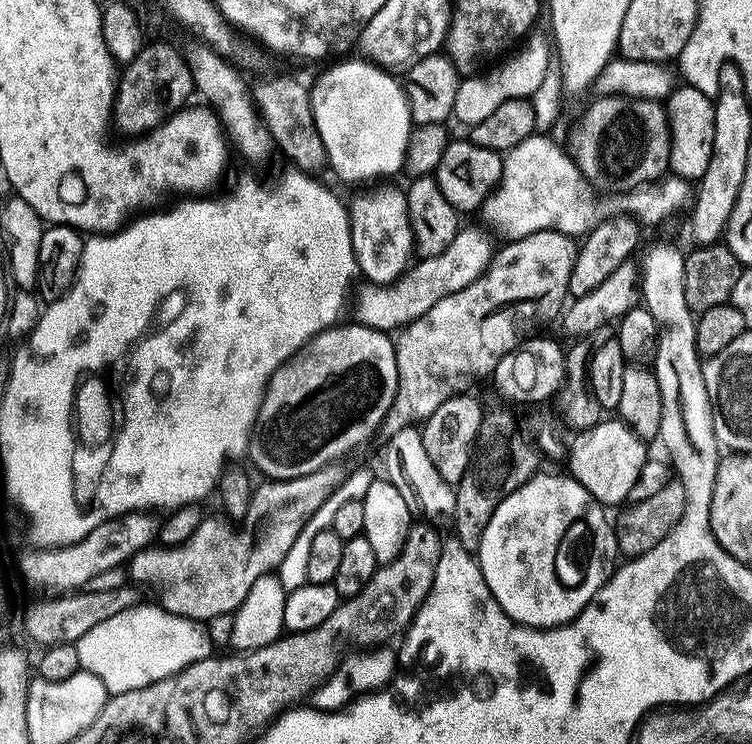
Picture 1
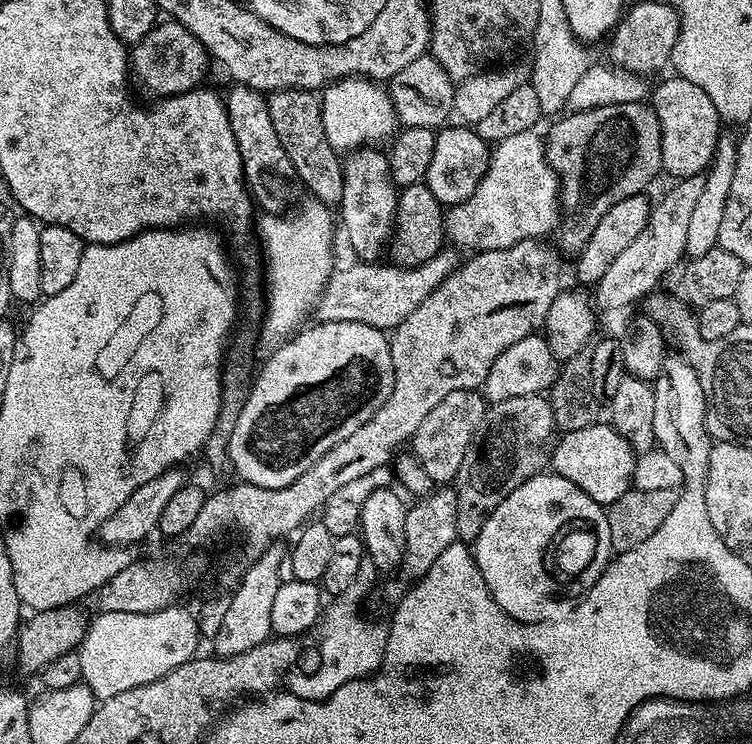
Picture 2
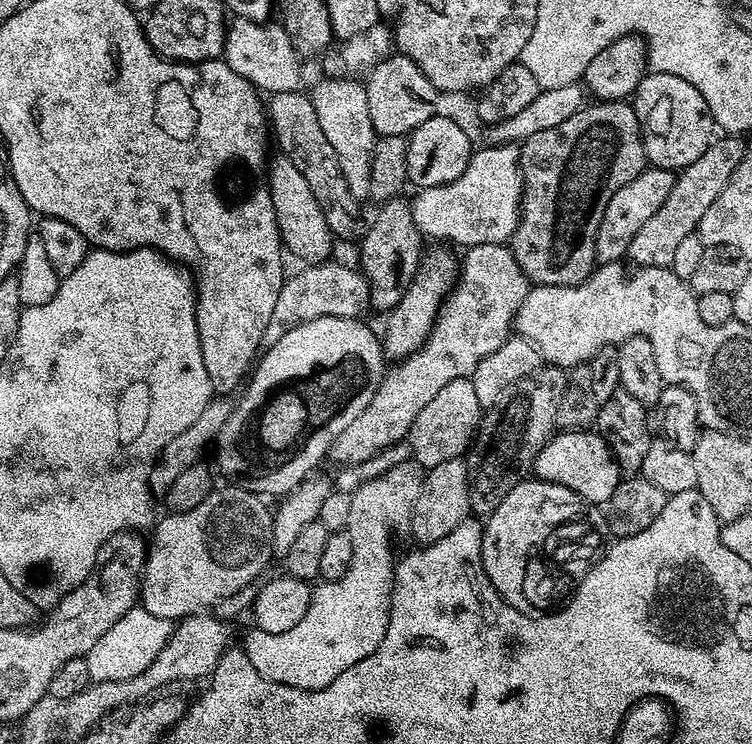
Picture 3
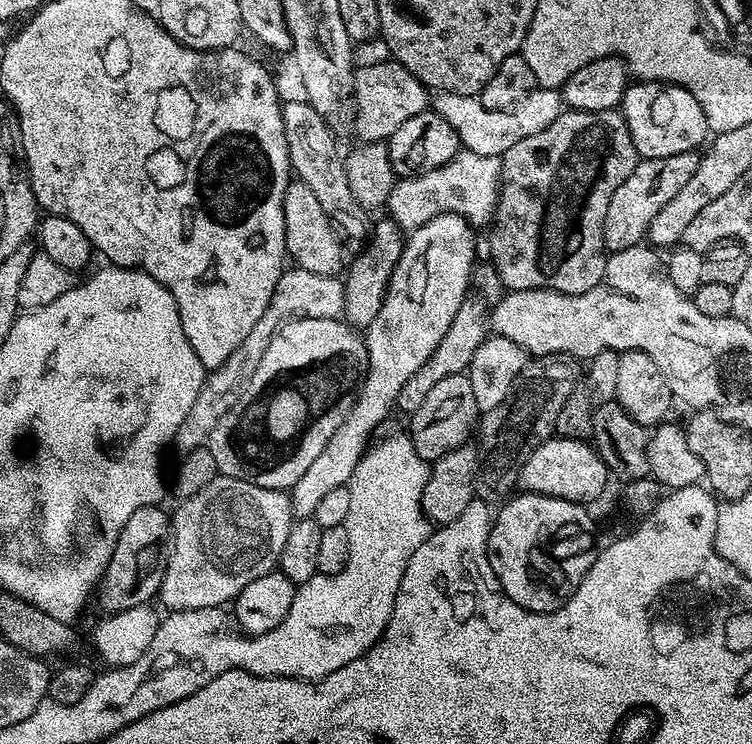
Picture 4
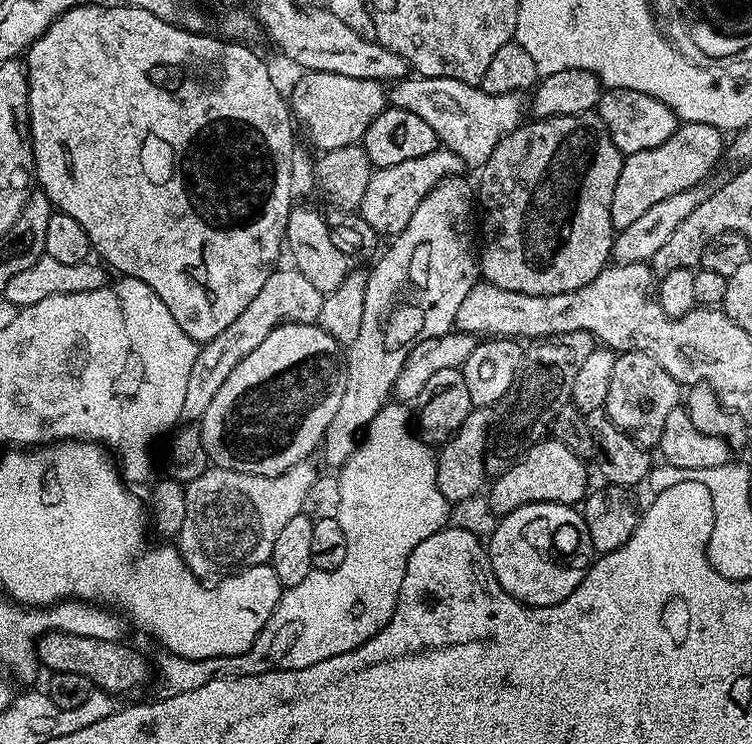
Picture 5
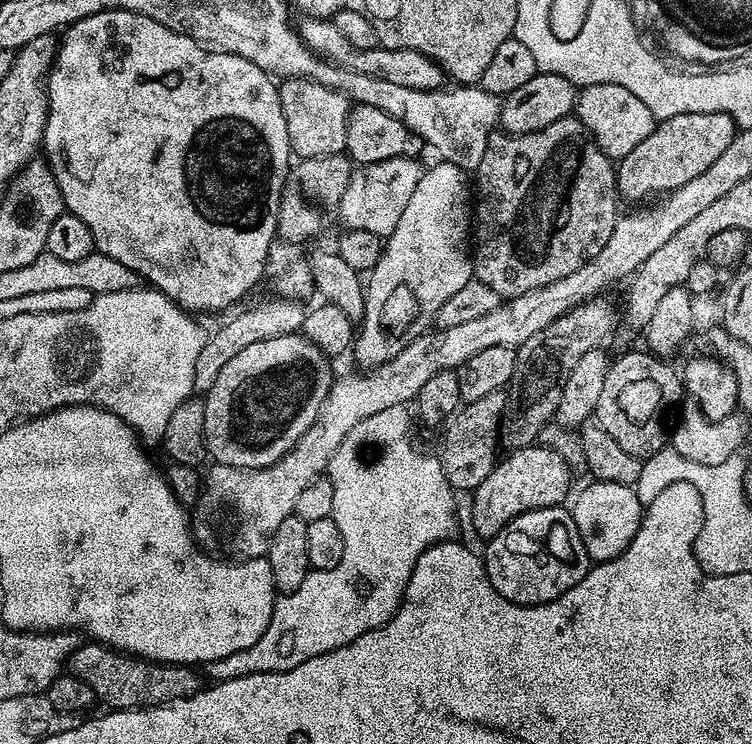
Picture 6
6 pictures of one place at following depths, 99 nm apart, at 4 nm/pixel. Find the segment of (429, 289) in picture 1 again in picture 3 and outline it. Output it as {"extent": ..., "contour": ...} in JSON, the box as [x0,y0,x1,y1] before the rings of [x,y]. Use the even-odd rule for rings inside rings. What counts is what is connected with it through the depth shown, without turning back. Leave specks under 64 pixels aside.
{"extent":[263,262,368,346],"contour":[[[325,262],[322,264],[310,264],[301,267],[301,272],[296,272],[285,279],[282,290],[278,294],[278,302],[274,302],[274,314],[270,314],[270,322],[264,331],[263,343],[271,346],[278,342],[278,338],[282,338],[282,334],[286,334],[292,328],[298,327],[299,324],[305,324],[311,320],[318,318],[326,318],[327,316],[350,316],[359,317],[360,307],[365,307],[368,299],[368,281],[355,267],[347,268],[344,264],[332,264],[333,262]]]}

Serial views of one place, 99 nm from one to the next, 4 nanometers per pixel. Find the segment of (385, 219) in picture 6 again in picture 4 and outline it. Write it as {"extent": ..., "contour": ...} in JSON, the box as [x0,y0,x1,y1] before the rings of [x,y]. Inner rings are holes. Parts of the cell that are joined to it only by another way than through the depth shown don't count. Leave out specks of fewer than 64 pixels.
{"extent":[386,150,500,230],"contour":[[[467,150],[429,172],[397,179],[390,190],[386,212],[402,230],[420,228],[443,212],[456,212],[473,226],[491,225],[496,215],[496,199],[500,197],[500,157],[483,157]]]}

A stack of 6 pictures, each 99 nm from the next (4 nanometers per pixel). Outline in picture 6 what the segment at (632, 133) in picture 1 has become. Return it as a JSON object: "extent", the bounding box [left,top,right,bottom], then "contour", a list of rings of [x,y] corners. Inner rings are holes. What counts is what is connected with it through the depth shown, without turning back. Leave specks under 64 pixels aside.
{"extent":[474,115,618,298],"contour":[[[575,115],[558,118],[558,122],[550,122],[550,126],[542,130],[534,130],[530,134],[521,136],[500,134],[500,137],[498,136],[489,143],[485,157],[474,171],[474,276],[486,286],[490,286],[490,290],[494,290],[502,298],[511,298],[538,290],[547,284],[558,282],[560,278],[566,278],[568,274],[574,274],[585,264],[585,261],[593,260],[598,250],[606,246],[606,242],[610,242],[610,234],[614,234],[614,226],[618,219],[616,164],[592,141],[586,126]]]}

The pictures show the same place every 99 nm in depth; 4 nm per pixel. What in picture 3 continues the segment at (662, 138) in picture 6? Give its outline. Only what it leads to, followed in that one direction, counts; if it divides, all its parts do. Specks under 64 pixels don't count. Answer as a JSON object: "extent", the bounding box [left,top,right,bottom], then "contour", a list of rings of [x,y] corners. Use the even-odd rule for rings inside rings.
{"extent":[596,167,677,264],"contour":[[[645,167],[643,172],[634,178],[634,182],[626,182],[610,203],[606,205],[606,214],[602,214],[602,226],[598,226],[598,238],[596,239],[596,259],[600,264],[614,264],[625,259],[630,242],[642,226],[646,226],[653,214],[658,214],[662,202],[674,190],[677,173],[671,168]]]}

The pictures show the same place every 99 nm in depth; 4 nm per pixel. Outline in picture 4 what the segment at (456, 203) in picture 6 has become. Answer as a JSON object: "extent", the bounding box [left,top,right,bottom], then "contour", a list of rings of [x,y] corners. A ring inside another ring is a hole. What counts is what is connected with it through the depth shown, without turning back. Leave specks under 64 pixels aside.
{"extent":[290,212,477,518],"contour":[[[443,212],[420,228],[411,229],[410,235],[404,241],[404,249],[398,258],[398,266],[394,266],[392,276],[388,279],[388,292],[384,295],[382,308],[378,316],[363,333],[364,351],[366,353],[366,367],[362,372],[362,379],[358,385],[350,410],[344,415],[344,421],[330,434],[330,442],[310,462],[310,467],[302,478],[290,490],[292,501],[292,515],[296,518],[315,517],[318,502],[330,494],[330,490],[338,490],[347,485],[348,479],[354,474],[358,462],[370,447],[373,439],[372,431],[388,416],[388,411],[397,405],[400,391],[414,378],[414,374],[429,360],[442,338],[446,338],[446,330],[450,330],[450,322],[454,322],[454,314],[462,306],[464,297],[470,291],[472,274],[477,267],[476,240],[472,237],[473,225],[456,212]]]}

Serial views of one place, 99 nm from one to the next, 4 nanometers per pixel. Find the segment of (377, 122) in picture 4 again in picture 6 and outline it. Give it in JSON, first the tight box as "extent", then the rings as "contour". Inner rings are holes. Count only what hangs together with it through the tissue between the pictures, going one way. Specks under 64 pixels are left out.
{"extent":[279,76,350,160],"contour":[[[289,76],[279,81],[282,114],[286,114],[286,130],[290,130],[290,146],[297,157],[309,160],[319,156],[338,156],[346,149],[346,126],[350,101],[342,92],[327,88],[317,80],[308,80],[305,76]]]}

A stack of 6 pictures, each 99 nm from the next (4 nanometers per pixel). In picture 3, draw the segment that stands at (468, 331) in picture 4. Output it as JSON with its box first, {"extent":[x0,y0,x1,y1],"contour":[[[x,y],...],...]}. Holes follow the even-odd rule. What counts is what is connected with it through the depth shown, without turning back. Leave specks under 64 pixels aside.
{"extent":[330,244,530,464],"contour":[[[479,244],[473,248],[467,249],[463,253],[462,263],[458,268],[458,279],[451,292],[448,293],[447,300],[444,301],[439,316],[436,317],[436,324],[432,327],[432,333],[425,340],[422,347],[417,352],[411,352],[409,356],[404,357],[395,365],[396,369],[389,371],[384,379],[380,381],[380,389],[374,394],[374,398],[370,402],[370,406],[366,406],[366,410],[362,410],[362,414],[358,414],[358,418],[354,418],[354,422],[350,426],[346,426],[346,430],[342,430],[342,434],[338,434],[338,438],[332,443],[332,450],[330,453],[330,460],[336,464],[364,464],[371,456],[379,454],[383,448],[388,448],[391,444],[396,444],[405,439],[409,430],[412,429],[414,418],[418,418],[418,414],[422,414],[422,409],[428,405],[434,394],[438,394],[438,390],[442,390],[442,386],[446,386],[446,382],[454,382],[455,380],[463,380],[471,377],[472,371],[478,366],[478,362],[482,362],[482,358],[486,358],[486,354],[494,354],[494,350],[498,350],[498,346],[502,346],[513,335],[514,321],[516,318],[516,311],[522,306],[522,302],[526,298],[529,289],[530,281],[525,276],[524,271],[518,266],[518,262],[514,258],[511,247],[504,244]]]}

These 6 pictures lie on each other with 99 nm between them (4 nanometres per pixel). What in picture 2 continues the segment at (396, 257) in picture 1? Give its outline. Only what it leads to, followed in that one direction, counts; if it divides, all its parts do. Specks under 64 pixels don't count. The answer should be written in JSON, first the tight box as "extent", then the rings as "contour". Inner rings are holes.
{"extent":[338,146,398,262],"contour":[[[365,146],[362,148],[357,148],[345,155],[343,157],[342,163],[344,166],[344,177],[342,178],[342,202],[338,205],[338,220],[344,223],[344,236],[348,239],[348,244],[350,247],[356,251],[355,259],[360,262],[376,262],[381,259],[380,255],[385,255],[386,249],[389,247],[390,241],[392,239],[392,229],[396,223],[396,198],[398,195],[398,189],[396,184],[392,180],[392,175],[390,174],[390,166],[388,165],[388,157],[381,149],[376,146]]]}

